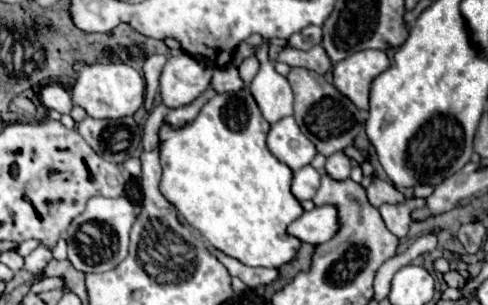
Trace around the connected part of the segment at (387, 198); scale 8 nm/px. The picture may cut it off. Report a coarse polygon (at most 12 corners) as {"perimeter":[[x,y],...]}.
{"perimeter":[[374,179],[366,189],[372,207],[404,201],[392,183]]}

